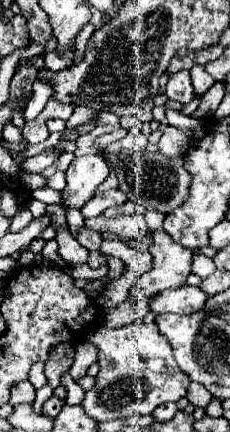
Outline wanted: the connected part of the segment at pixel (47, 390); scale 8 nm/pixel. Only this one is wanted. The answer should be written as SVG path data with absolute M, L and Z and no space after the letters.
M49 384L44 385L42 388L36 390L36 398L33 404L33 410L36 413L42 414L43 403L53 395L53 389Z

